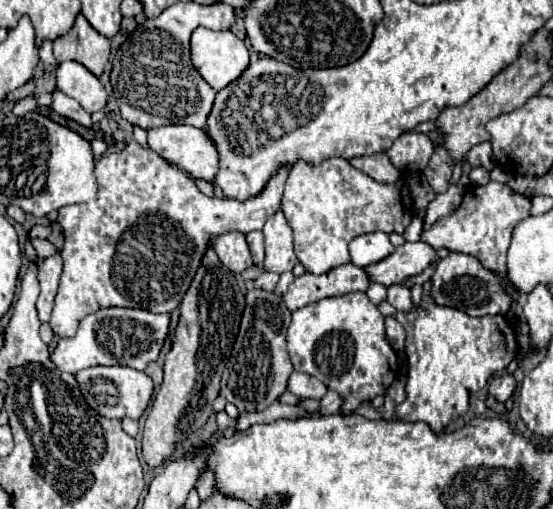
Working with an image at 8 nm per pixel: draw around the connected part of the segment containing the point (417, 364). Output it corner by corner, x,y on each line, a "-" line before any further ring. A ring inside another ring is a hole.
431,282
423,284
423,300
411,312
405,312
405,352
409,376
405,384
407,398
397,406
397,418
405,422
427,422
441,432
451,418
467,412
471,390
481,390
491,376
507,368
507,332
511,330
503,316
471,318
455,308
439,306
431,298

